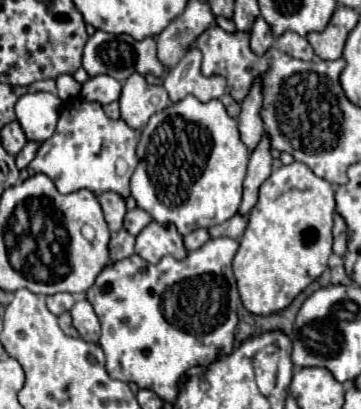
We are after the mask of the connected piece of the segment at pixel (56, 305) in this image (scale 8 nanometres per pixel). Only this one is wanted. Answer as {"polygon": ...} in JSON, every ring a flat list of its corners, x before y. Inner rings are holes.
{"polygon":[[56,293,56,295,46,297,46,305,54,315,70,311,74,303,76,303,76,297,72,293]]}

